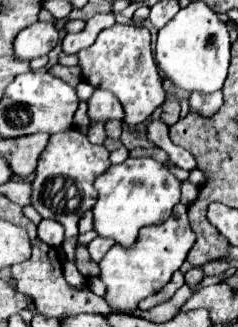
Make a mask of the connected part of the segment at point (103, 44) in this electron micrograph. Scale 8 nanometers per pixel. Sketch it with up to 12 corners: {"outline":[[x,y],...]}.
{"outline":[[114,24],[78,54],[82,78],[112,92],[124,122],[164,102],[150,32]]}

